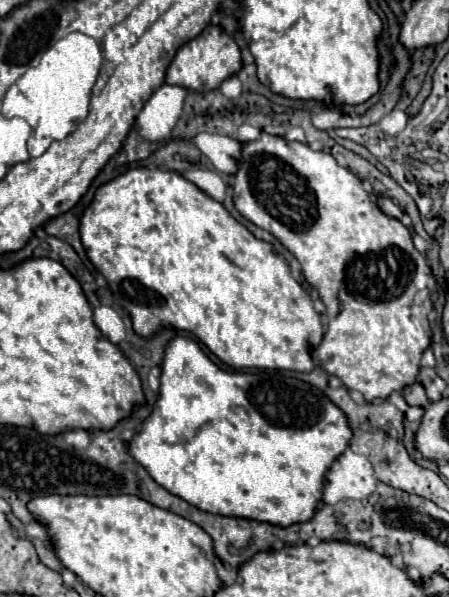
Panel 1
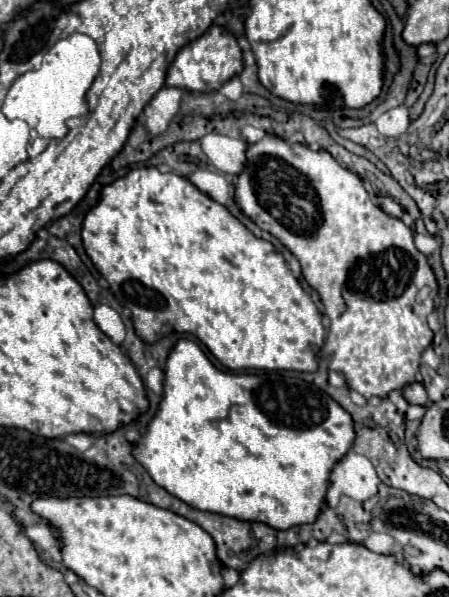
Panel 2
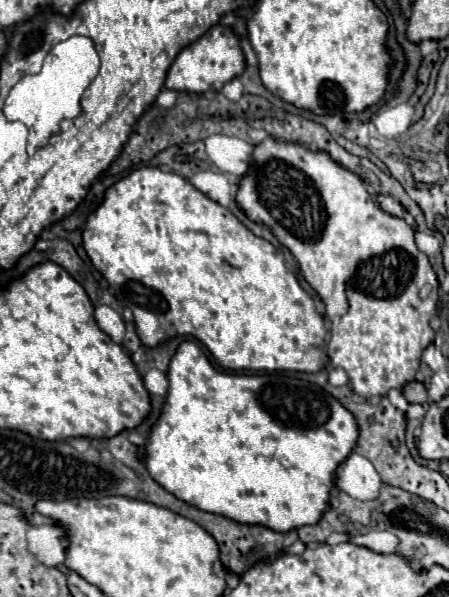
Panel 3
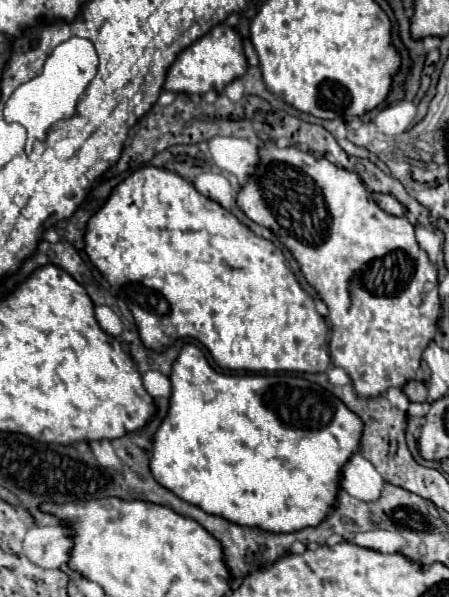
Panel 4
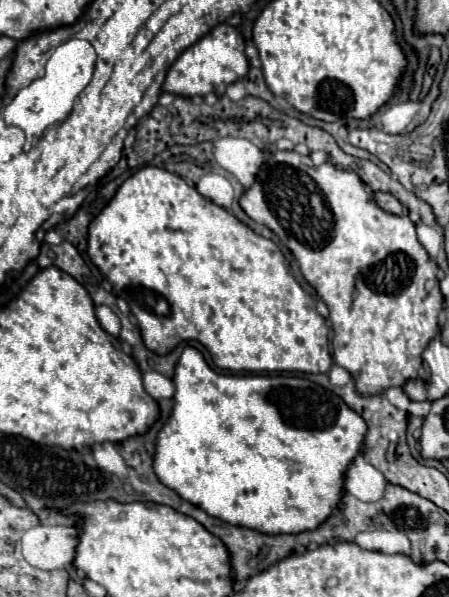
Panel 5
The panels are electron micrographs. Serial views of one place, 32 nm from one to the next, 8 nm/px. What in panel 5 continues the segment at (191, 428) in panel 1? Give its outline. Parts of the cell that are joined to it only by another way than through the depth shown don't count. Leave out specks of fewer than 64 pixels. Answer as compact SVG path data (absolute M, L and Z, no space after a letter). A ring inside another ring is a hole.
M184 348L180 362L176 366L176 374L174 374L174 386L176 386L176 394L174 394L174 410L172 410L172 418L164 424L164 428L158 434L158 444L156 444L156 454L154 454L154 472L158 476L158 480L162 484L166 484L168 488L172 488L174 492L178 492L184 500L204 508L204 512L208 512L214 518L220 518L228 524L236 524L236 526L244 526L244 528L252 528L258 530L262 534L274 536L274 534L300 534L300 532L308 532L308 530L316 530L340 504L342 494L344 494L344 476L348 466L354 462L354 458L360 454L362 444L364 444L364 436L368 432L368 426L364 424L364 418L360 414L356 414L352 408L348 408L344 404L344 400L340 400L340 396L336 396L334 392L306 380L306 378L294 378L294 376L234 376L234 374L218 374L214 372L202 358L202 354L196 348Z

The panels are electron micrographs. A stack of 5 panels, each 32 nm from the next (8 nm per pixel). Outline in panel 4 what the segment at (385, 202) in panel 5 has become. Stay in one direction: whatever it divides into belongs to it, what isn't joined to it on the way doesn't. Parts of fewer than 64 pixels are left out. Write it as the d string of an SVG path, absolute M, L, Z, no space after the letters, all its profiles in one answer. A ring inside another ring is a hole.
M374 194L374 200L376 204L386 210L388 214L394 214L394 216L404 216L404 206L392 196L392 194Z

